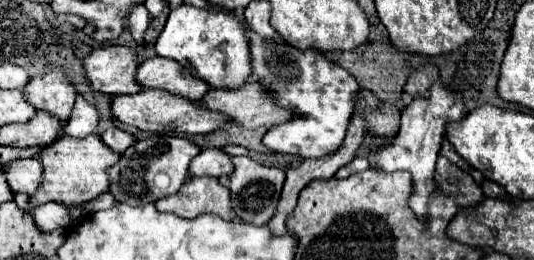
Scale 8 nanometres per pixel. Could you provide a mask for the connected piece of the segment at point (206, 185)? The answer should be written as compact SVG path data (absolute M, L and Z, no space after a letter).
M189 178L177 194L155 202L159 212L171 212L181 218L195 218L199 214L217 214L223 220L235 220L229 202L229 190L215 178Z

